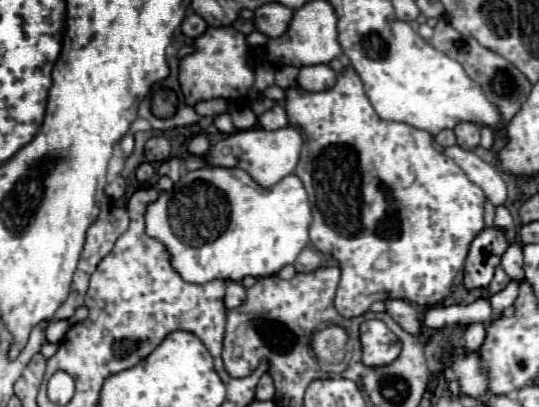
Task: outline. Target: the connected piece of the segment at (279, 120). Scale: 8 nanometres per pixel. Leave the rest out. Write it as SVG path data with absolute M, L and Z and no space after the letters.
M273 105L269 111L265 111L259 117L259 125L263 129L281 129L287 125L287 113L281 105Z

